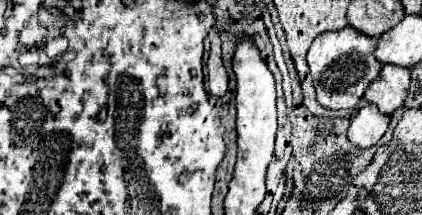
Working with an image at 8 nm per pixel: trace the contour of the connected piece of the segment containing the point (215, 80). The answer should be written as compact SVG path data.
M208 59L208 89L214 97L224 97L228 91L228 73L224 73L222 59Z

